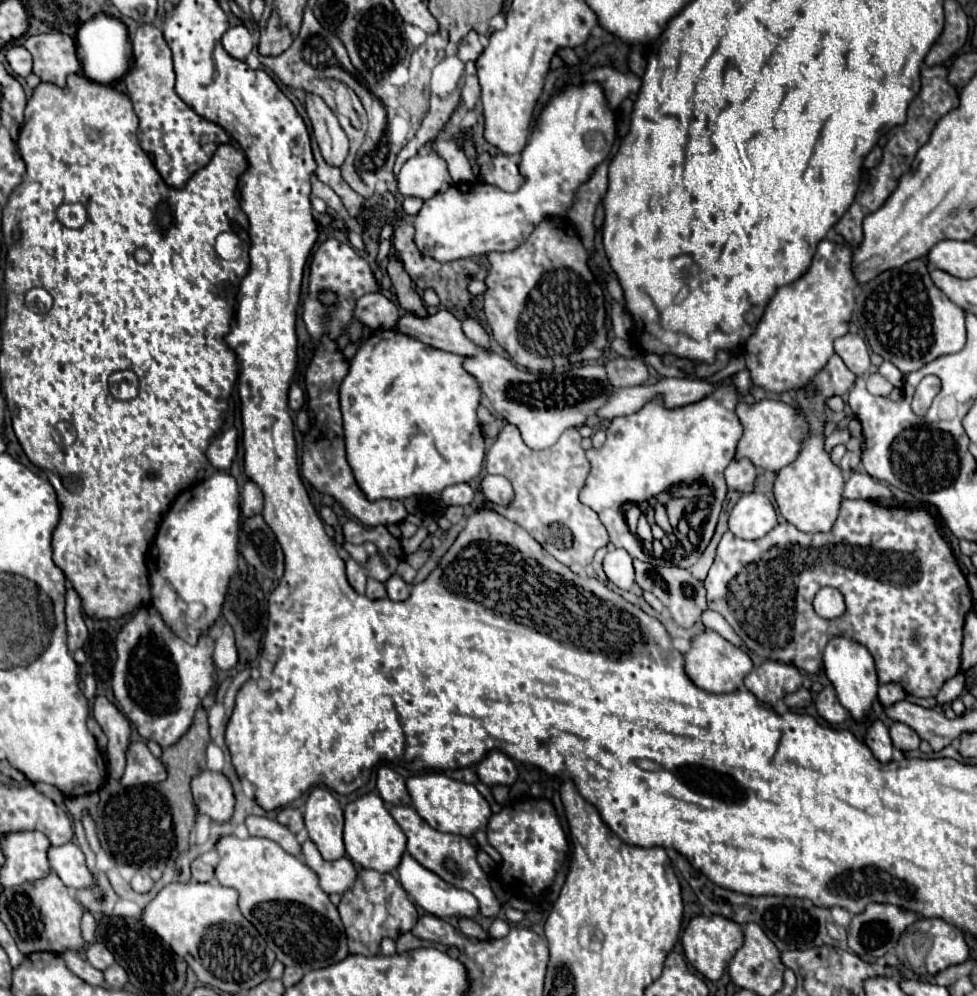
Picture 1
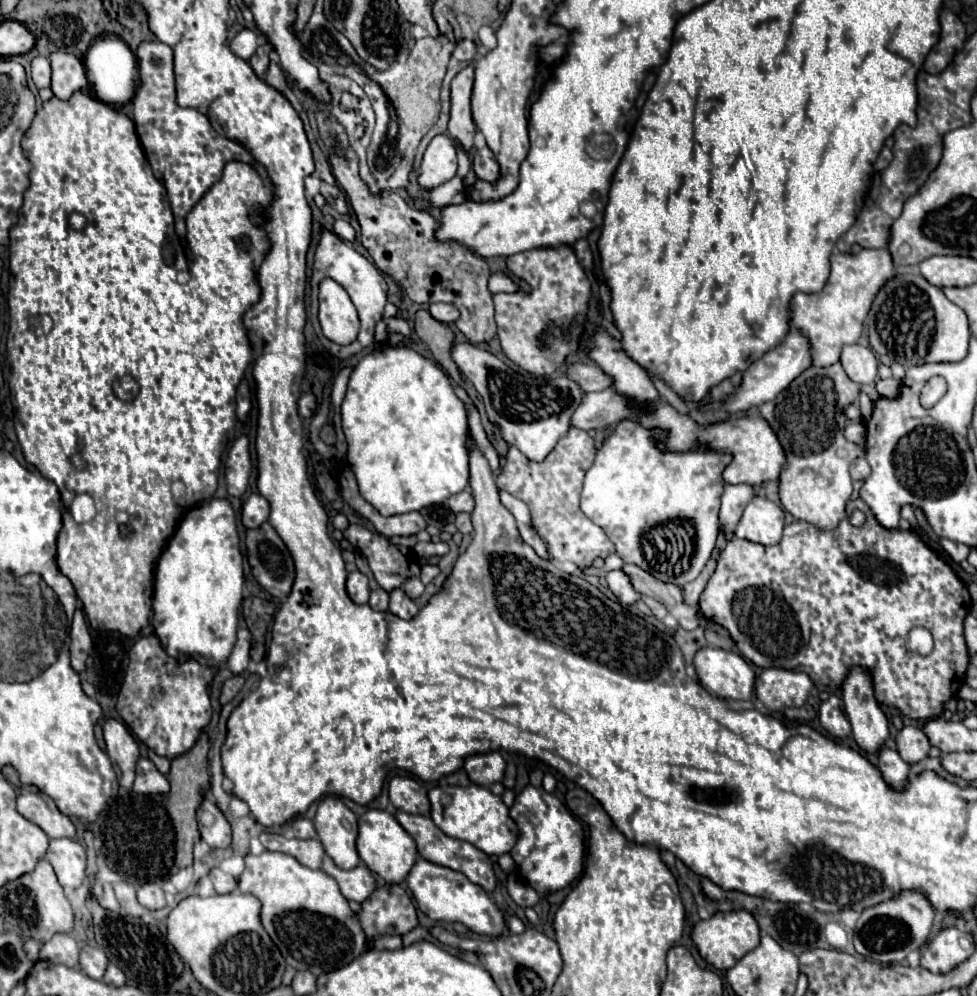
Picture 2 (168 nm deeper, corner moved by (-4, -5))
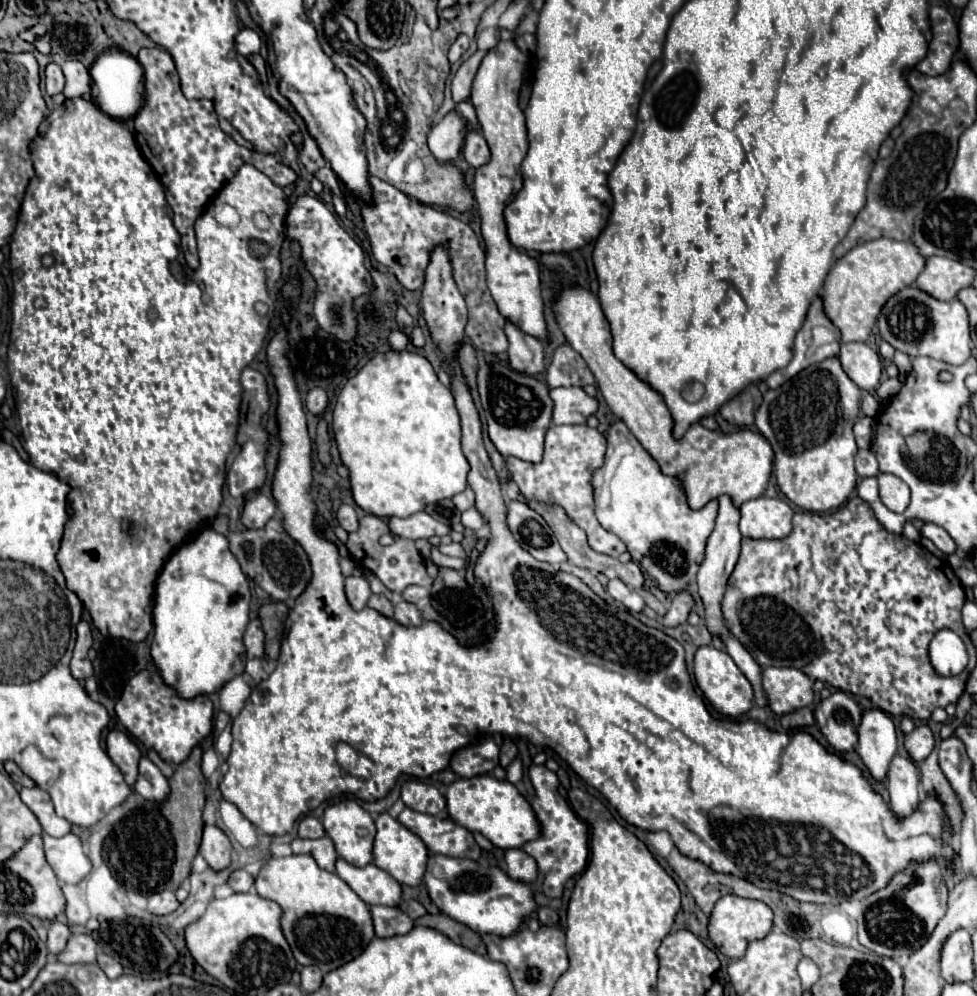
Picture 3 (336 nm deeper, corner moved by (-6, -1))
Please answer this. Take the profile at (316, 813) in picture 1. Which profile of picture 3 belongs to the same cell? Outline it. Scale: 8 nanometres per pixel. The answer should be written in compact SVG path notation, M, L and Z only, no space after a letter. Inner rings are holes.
M340 800L324 810L322 824L340 858L354 866L372 862L374 820L354 800Z

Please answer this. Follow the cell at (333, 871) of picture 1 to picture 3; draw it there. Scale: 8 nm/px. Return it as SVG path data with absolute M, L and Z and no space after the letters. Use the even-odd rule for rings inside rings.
M336 860L336 874L366 902L396 906L400 902L400 884L376 864L366 864L364 868L352 866L346 860Z

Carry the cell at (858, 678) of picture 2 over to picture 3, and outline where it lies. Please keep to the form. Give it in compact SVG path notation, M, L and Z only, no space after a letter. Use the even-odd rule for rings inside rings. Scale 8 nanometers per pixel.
M864 710L862 712L862 720L858 726L858 754L864 760L864 764L868 766L870 774L876 780L884 780L886 772L888 772L888 764L892 760L892 756L896 754L896 728L894 722L890 720L890 716L884 710Z

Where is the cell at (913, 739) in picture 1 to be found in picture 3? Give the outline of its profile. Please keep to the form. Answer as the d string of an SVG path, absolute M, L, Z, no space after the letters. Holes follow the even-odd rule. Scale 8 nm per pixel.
M926 724L916 726L910 734L906 734L904 738L904 748L910 754L910 758L914 762L922 762L924 758L928 758L928 754L934 748L934 734Z

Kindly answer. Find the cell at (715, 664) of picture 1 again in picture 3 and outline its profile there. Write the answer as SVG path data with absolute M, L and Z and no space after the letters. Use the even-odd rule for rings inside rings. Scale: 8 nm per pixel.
M700 646L694 656L694 676L704 692L704 696L710 700L710 704L726 714L726 716L740 716L750 710L752 700L754 700L754 690L750 680L742 674L742 670L736 666L736 662L730 658L728 652L718 650L714 646Z

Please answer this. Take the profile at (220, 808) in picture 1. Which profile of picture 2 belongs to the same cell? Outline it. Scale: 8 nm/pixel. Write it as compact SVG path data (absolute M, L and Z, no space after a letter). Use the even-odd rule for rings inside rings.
M204 800L198 808L198 830L202 840L210 848L228 848L232 840L232 830L226 816L218 810L216 804Z

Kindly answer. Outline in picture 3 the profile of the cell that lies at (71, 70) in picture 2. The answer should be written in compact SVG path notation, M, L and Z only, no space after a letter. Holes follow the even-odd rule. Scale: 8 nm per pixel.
M68 60L60 68L62 68L64 78L66 78L66 86L64 86L64 96L66 98L76 98L76 96L90 94L90 72L82 62Z

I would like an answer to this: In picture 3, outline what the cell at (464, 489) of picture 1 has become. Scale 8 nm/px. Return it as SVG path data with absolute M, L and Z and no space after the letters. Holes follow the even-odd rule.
M466 488L464 492L456 494L456 496L452 498L452 502L456 504L456 508L458 508L460 512L464 512L464 510L468 510L468 508L474 506L474 492L472 492L470 488Z

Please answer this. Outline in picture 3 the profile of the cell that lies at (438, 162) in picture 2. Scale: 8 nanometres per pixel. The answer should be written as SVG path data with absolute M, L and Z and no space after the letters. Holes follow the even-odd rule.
M456 112L446 114L428 134L428 148L438 162L454 162L466 138L464 122Z

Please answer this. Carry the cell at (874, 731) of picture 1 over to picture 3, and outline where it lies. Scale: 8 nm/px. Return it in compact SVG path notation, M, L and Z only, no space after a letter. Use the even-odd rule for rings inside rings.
M896 754L890 762L886 784L890 792L892 810L900 818L912 814L920 802L920 780L914 762Z

